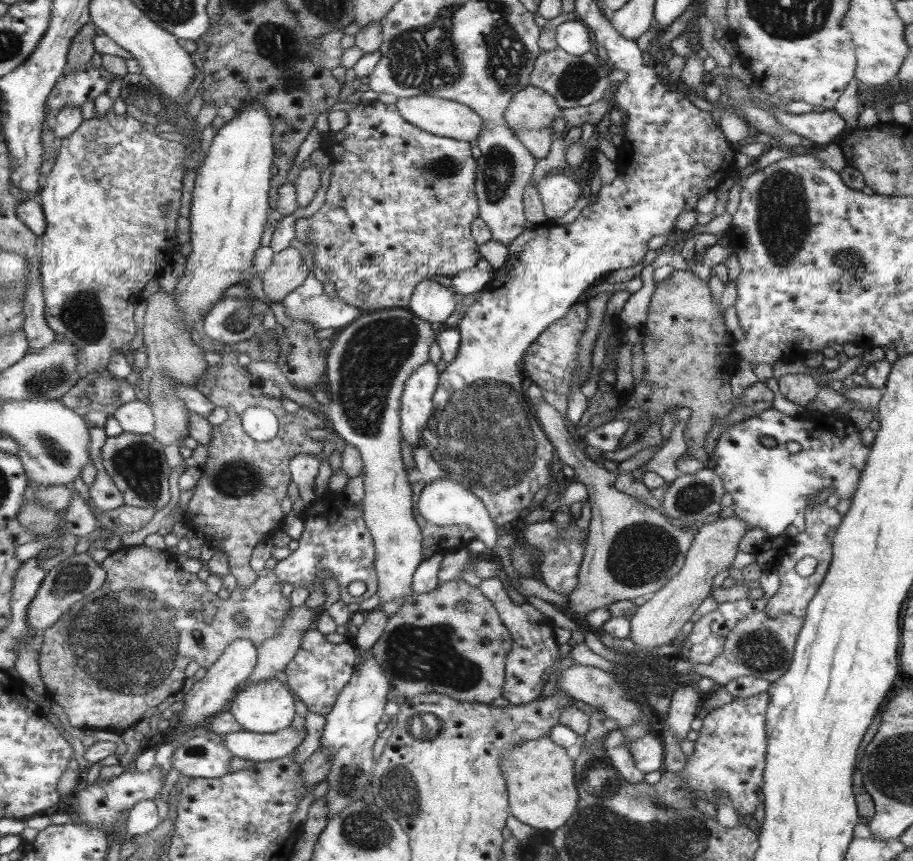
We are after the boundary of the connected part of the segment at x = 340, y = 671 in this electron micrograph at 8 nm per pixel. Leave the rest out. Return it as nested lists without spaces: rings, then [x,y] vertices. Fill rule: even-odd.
[[[313,628],[305,631],[300,638],[299,652],[284,668],[283,678],[289,692],[297,696],[299,701],[307,707],[307,711],[325,716],[329,714],[343,686],[347,685],[358,661],[357,650],[351,641],[345,640],[339,644],[331,644],[325,640],[324,635]]]

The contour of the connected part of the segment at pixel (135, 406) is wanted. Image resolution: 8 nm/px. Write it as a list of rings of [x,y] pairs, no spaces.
[[[140,395],[118,407],[113,416],[119,420],[125,431],[133,434],[150,434],[154,427],[150,405]]]

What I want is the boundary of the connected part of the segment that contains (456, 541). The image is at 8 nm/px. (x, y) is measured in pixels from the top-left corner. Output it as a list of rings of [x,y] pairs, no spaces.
[[[425,519],[419,520],[417,524],[421,524],[420,533],[421,536],[424,536],[424,542],[420,544],[421,548],[428,555],[463,549],[471,540],[475,539],[475,535],[469,528],[452,528],[451,526],[438,528]]]

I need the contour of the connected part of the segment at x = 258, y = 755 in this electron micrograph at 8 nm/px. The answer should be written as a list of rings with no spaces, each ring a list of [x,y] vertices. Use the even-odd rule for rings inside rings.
[[[291,726],[282,728],[280,731],[273,731],[271,734],[261,734],[247,731],[236,731],[221,736],[221,742],[227,748],[227,752],[232,757],[243,760],[251,760],[251,762],[269,762],[272,760],[283,759],[283,757],[291,755],[305,738],[305,727],[296,729]]]

